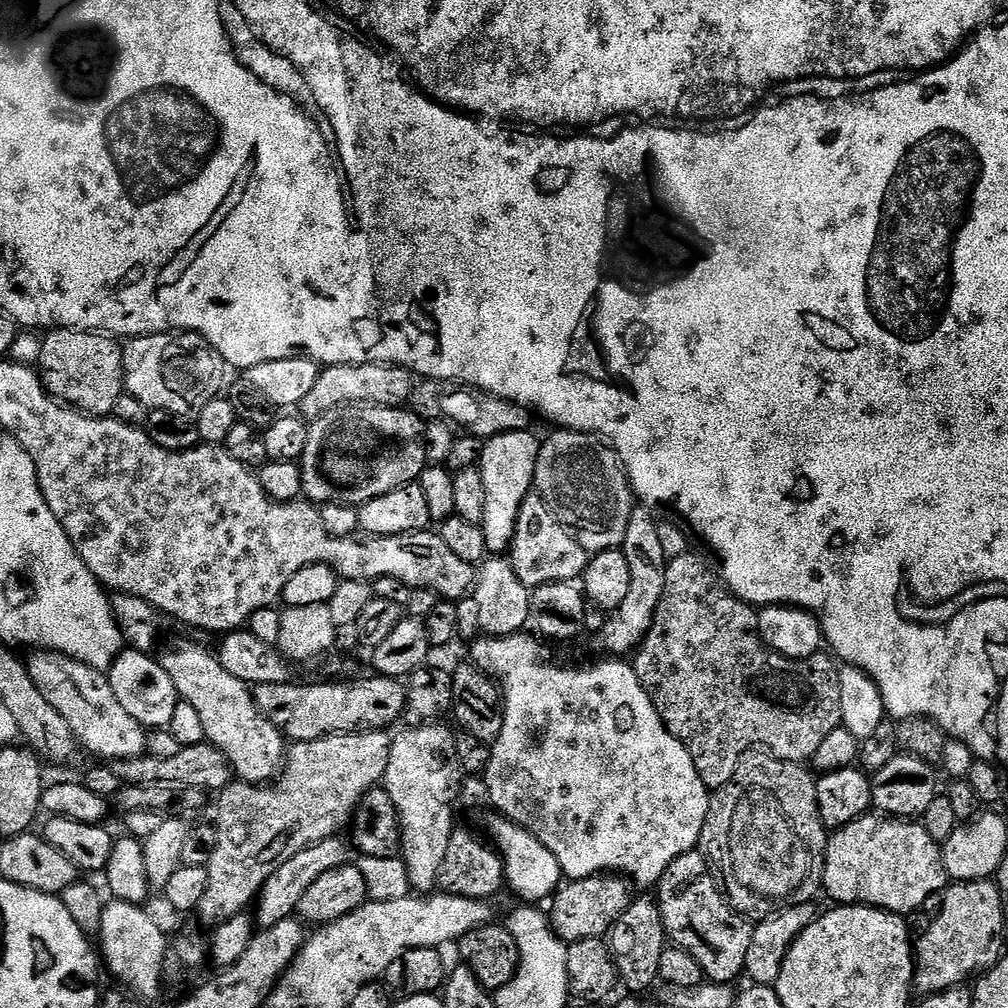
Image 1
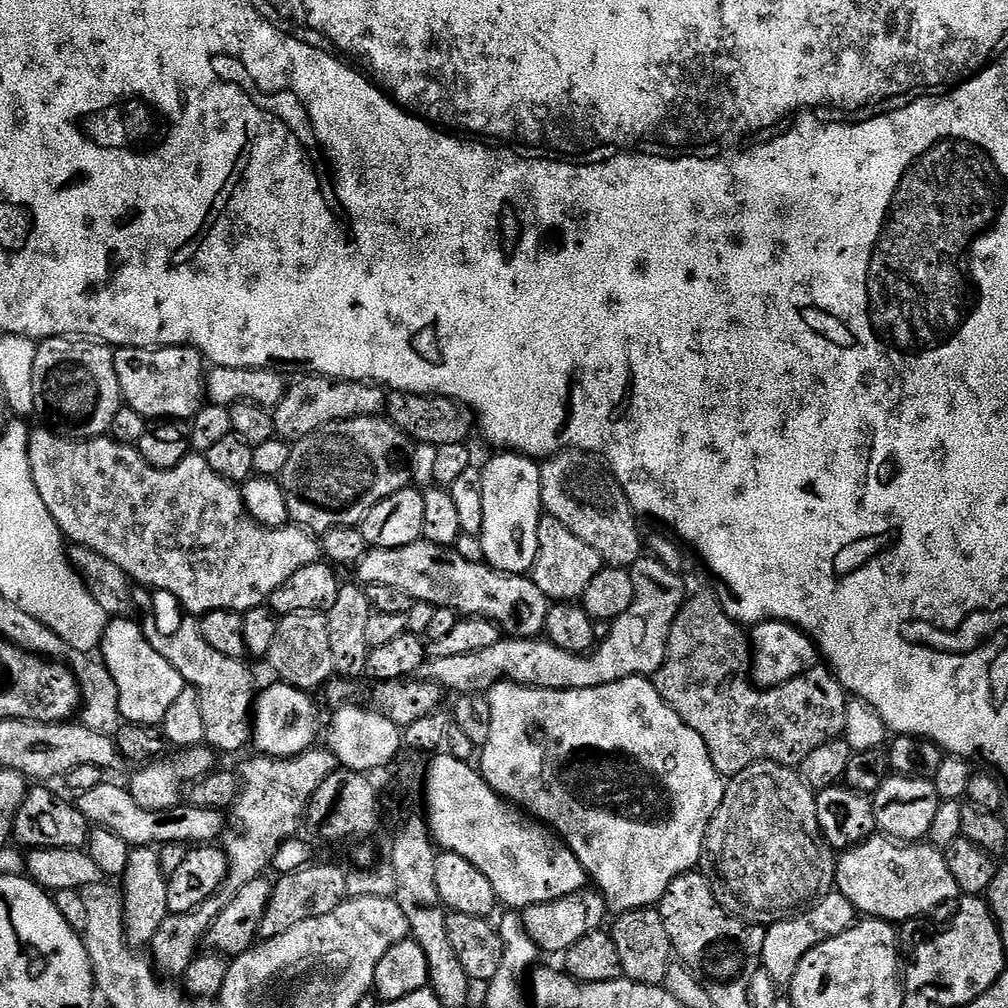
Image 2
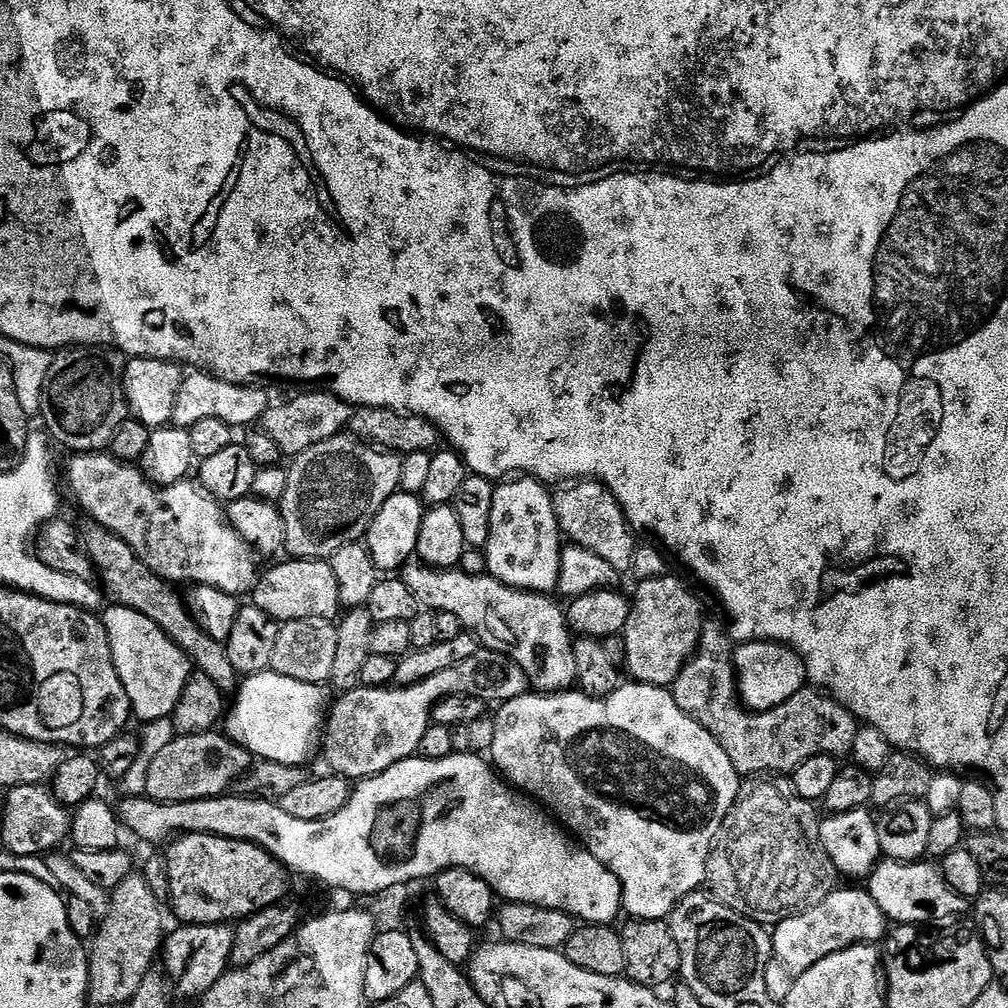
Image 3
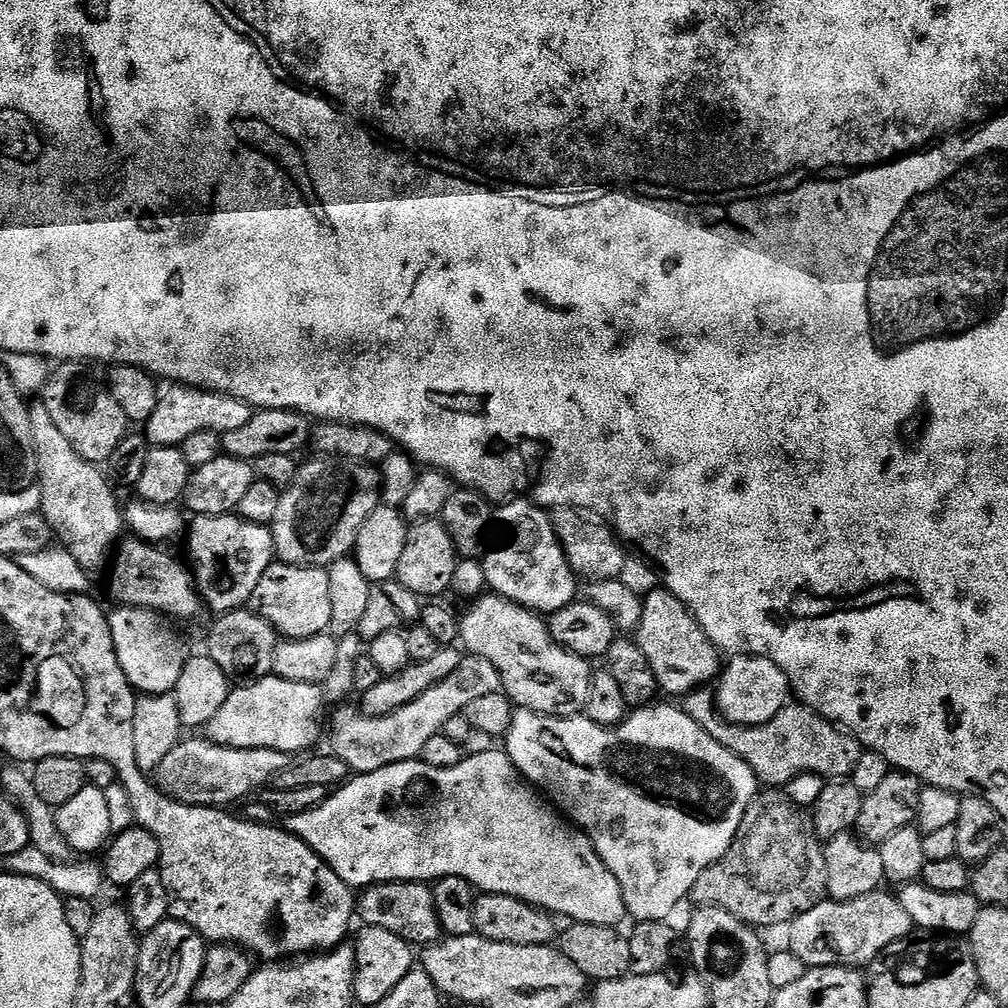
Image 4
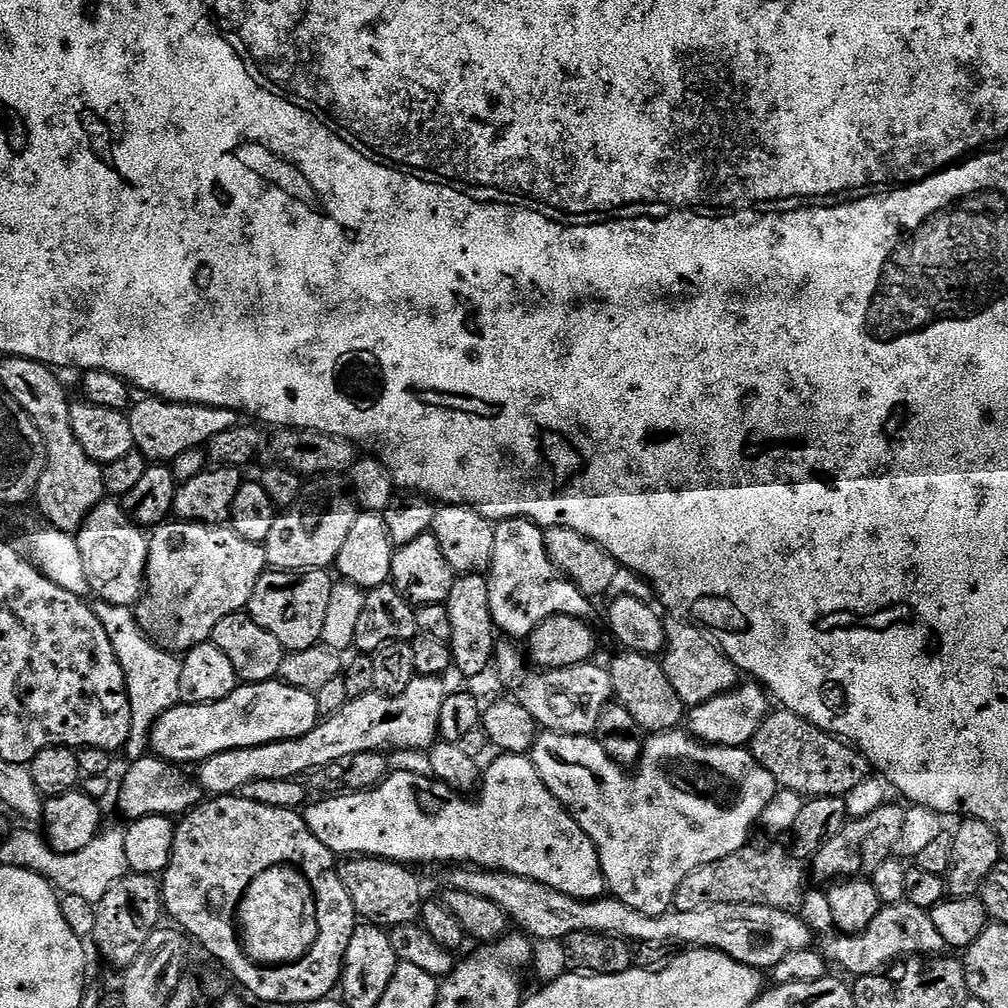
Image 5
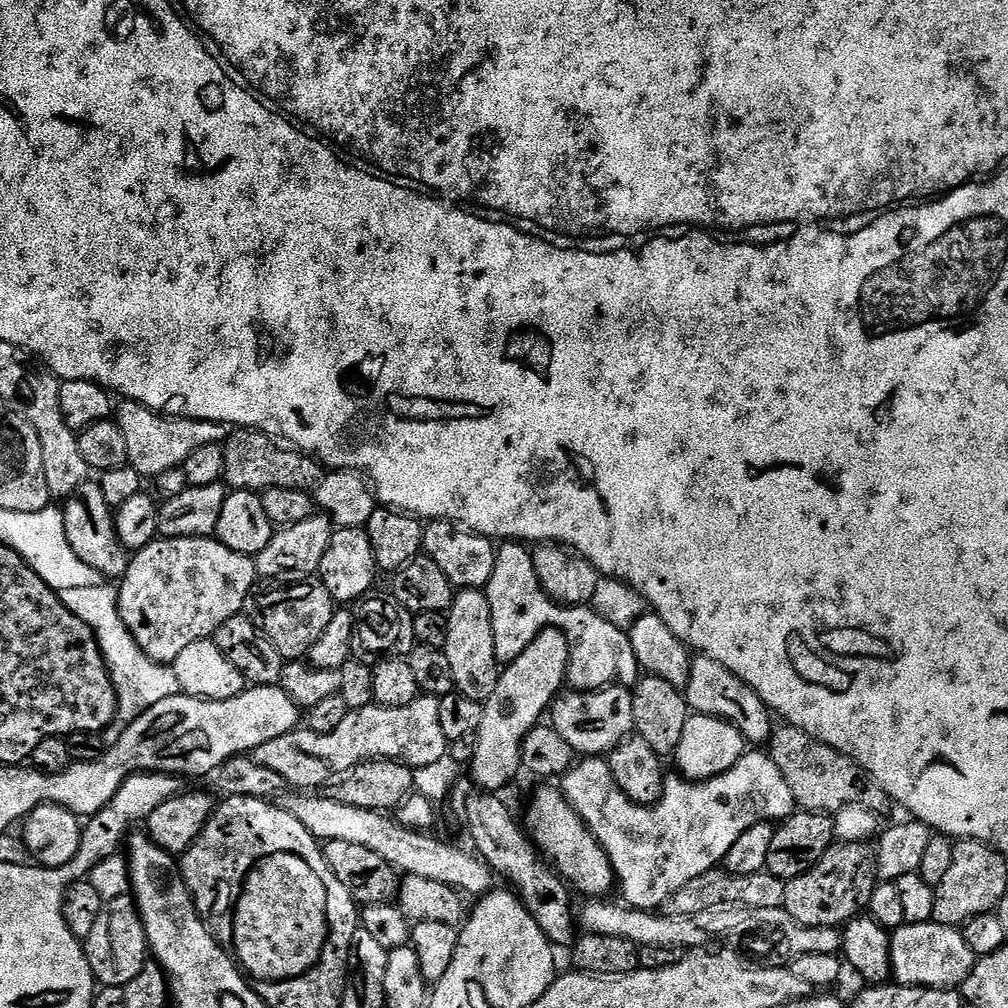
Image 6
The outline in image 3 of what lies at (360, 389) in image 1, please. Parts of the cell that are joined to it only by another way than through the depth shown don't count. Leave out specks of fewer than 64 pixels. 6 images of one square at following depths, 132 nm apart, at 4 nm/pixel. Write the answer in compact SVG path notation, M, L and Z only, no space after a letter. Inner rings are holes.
M304 390L301 396L293 400L284 400L281 404L273 403L266 410L262 421L262 430L278 445L278 450L288 458L295 458L310 446L326 442L326 438L341 435L351 425L353 405L327 390Z

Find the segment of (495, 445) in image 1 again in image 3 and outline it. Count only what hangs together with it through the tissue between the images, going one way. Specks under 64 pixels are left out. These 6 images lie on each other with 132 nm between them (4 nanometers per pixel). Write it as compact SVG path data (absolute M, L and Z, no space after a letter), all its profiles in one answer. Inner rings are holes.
M512 478L496 488L490 509L490 538L482 549L488 563L487 575L526 592L555 593L560 582L560 540L552 492L541 481Z

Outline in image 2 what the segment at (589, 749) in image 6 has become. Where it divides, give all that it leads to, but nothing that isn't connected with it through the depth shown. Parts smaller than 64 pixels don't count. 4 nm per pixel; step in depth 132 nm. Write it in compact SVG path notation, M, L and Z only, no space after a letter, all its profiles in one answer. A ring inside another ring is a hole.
M423 538L416 540L410 546L401 548L369 548L355 565L355 579L361 585L381 584L395 586L396 589L410 594L412 601L432 604L435 609L449 608L464 618L479 618L490 620L499 626L501 633L517 640L530 640L539 637L546 626L550 601L538 590L538 586L527 575L515 576L509 572L498 572L487 564L471 564L466 562L455 550L440 548Z

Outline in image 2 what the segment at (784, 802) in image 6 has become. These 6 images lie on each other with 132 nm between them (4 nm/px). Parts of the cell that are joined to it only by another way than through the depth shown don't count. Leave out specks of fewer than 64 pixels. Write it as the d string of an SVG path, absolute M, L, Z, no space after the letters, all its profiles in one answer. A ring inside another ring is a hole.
M635 676L597 688L575 688L561 692L545 688L527 688L521 684L505 682L494 685L487 692L486 699L490 706L490 742L486 742L486 746L479 753L480 775L498 795L523 810L529 817L547 826L564 841L565 846L574 854L574 858L582 862L589 881L595 885L613 913L633 912L639 908L659 905L666 890L670 890L670 882L674 882L674 878L683 876L686 872L693 871L700 864L700 855L704 853L704 839L710 822L722 802L726 784L710 758L710 750L706 750L706 742L702 742L702 738L698 738L698 733L690 730L690 726L686 726L686 722L682 722L682 718L674 714L672 707L658 694L651 679Z

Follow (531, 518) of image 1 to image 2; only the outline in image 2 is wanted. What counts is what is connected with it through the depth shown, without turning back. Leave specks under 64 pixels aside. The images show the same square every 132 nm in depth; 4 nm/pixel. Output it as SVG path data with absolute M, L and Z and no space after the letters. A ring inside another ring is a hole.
M547 514L541 516L538 526L538 556L534 558L534 566L530 579L536 583L538 590L552 602L576 602L581 599L600 569L605 567L604 559L598 550L590 550L582 538L570 534L562 522L558 522Z

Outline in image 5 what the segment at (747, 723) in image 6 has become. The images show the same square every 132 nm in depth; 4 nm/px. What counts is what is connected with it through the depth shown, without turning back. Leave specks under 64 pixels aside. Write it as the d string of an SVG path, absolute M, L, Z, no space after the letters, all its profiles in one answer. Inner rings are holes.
M672 618L665 623L664 629L668 639L662 653L666 678L670 678L670 686L678 690L678 698L682 698L685 706L710 702L710 698L730 692L741 683L742 676L736 663L720 650L703 628L697 628L686 620Z

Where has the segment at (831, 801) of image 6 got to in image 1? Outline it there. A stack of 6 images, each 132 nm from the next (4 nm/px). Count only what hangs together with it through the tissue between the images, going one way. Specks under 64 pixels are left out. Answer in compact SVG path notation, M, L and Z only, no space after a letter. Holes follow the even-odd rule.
M695 550L686 551L681 557L674 557L668 561L668 585L664 591L664 597L656 617L652 623L652 629L648 632L648 637L640 645L634 656L634 667L640 683L647 688L652 696L652 701L656 704L664 723L679 740L684 741L696 759L696 769L700 772L700 777L704 779L704 784L710 790L725 788L734 778L734 774L740 768L740 761L749 755L757 746L764 750L770 750L771 755L780 760L791 760L793 762L811 761L814 754L818 754L818 748L822 742L826 741L833 731L841 727L844 723L843 702L842 702L842 668L831 655L817 654L805 660L791 660L769 647L767 641L760 636L760 617L757 609L747 601L740 599L731 588L728 587L723 575L719 571L712 569L712 564L704 556L699 556Z

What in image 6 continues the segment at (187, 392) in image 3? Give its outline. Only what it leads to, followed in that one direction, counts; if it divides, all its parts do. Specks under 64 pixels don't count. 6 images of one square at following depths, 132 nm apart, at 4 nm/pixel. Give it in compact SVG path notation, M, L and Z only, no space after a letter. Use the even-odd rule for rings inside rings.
M125 399L118 408L118 423L126 434L126 446L130 449L128 464L145 478L155 478L166 474L166 470L181 467L194 450L211 444L223 444L232 435L233 425L209 420L167 420L167 415L155 412L145 404Z

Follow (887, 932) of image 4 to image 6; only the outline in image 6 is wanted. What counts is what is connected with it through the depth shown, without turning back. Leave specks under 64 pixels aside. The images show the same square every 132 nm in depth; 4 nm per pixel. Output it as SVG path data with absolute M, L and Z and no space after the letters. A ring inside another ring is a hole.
M929 922L904 924L891 933L892 973L895 983L911 984L913 988L959 989L974 970L978 957L966 942L963 931L950 924Z

